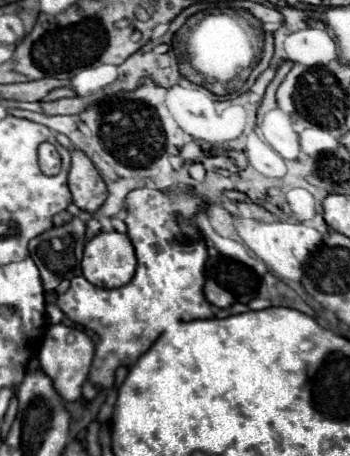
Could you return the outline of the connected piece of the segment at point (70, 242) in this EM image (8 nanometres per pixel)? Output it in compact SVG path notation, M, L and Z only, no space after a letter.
M74 217L72 221L68 221L60 227L52 227L48 233L42 233L30 241L30 257L36 261L36 265L40 269L44 289L58 287L60 281L72 279L76 275L76 271L78 271L78 275L82 275L82 267L80 267L82 249L84 249L82 239L86 239L86 221L80 217Z

